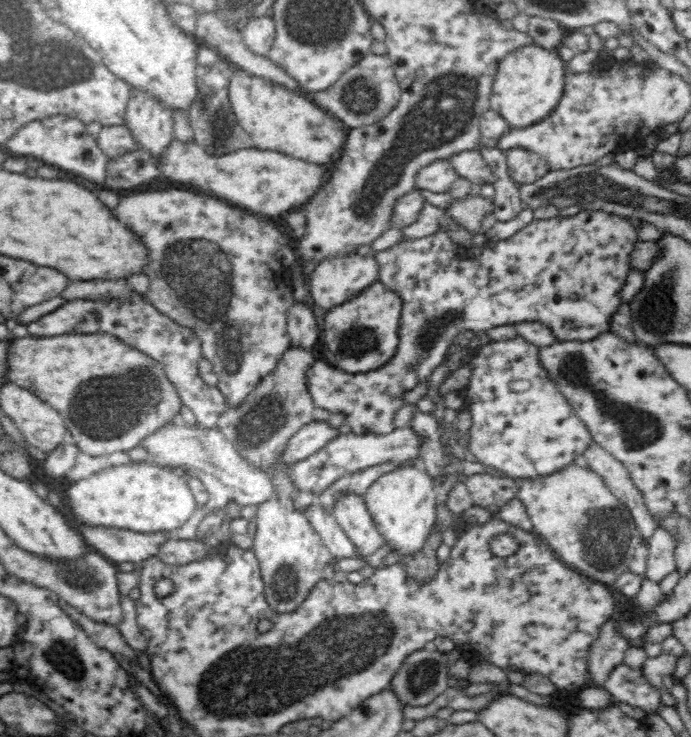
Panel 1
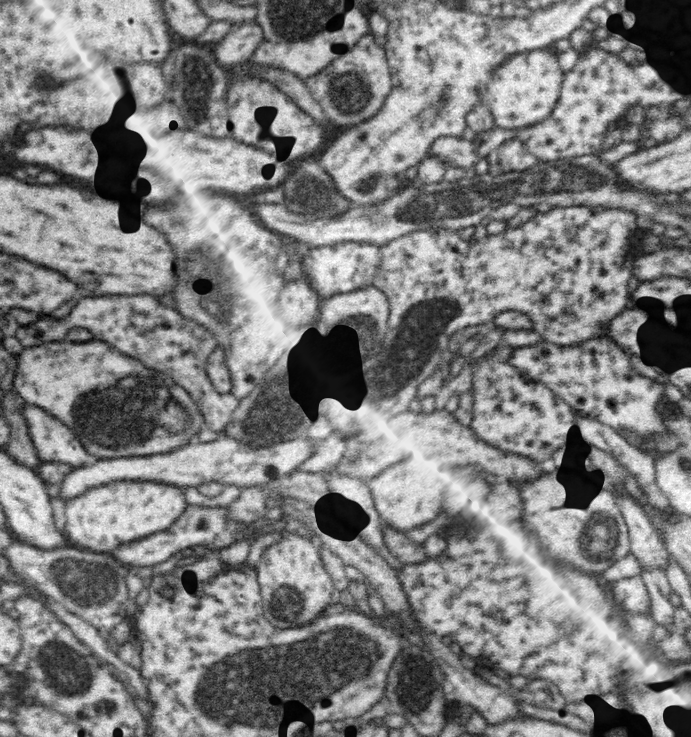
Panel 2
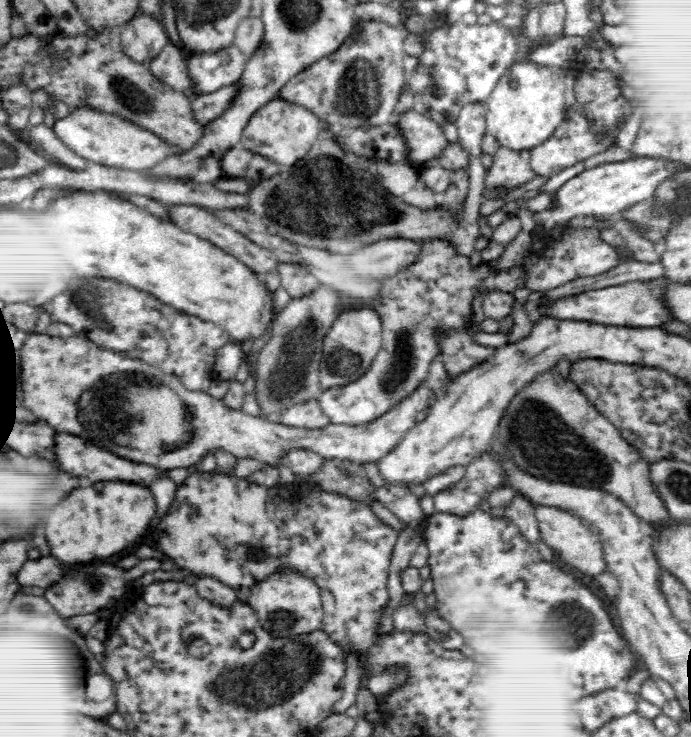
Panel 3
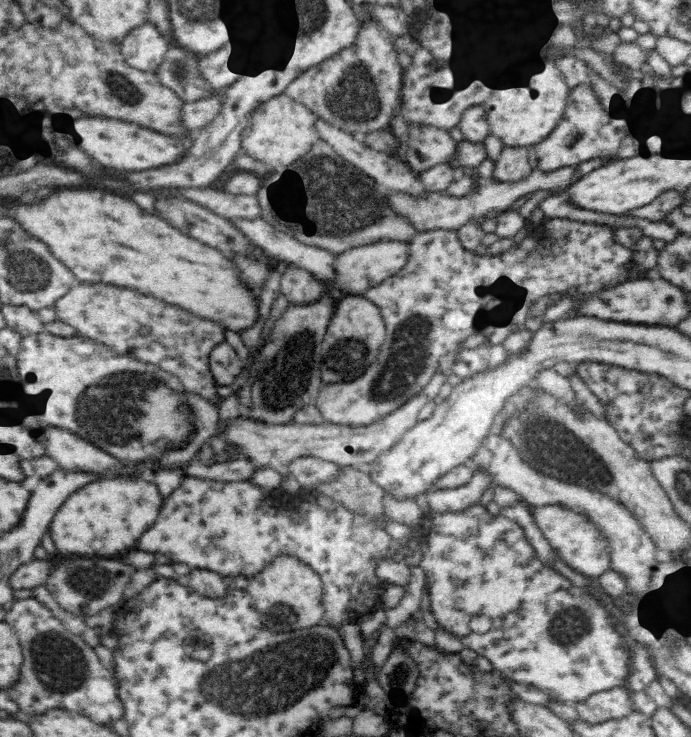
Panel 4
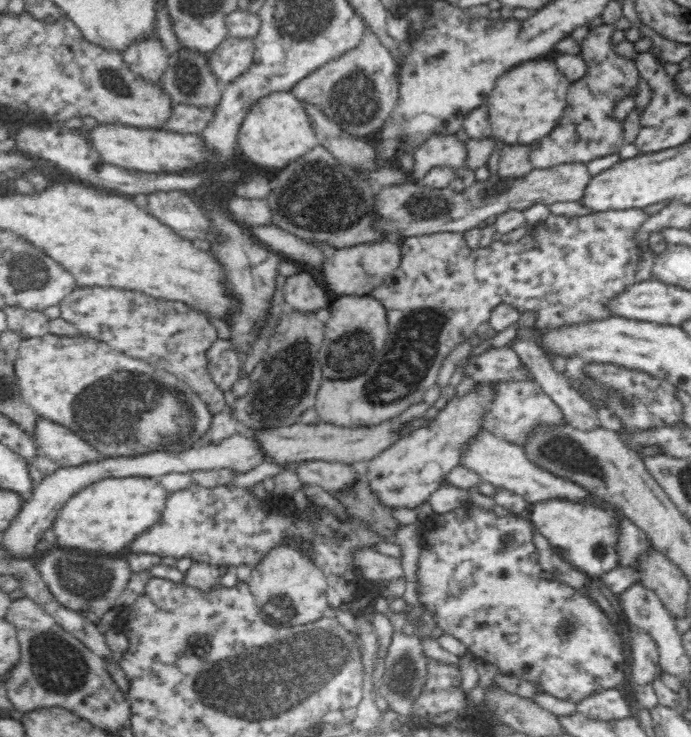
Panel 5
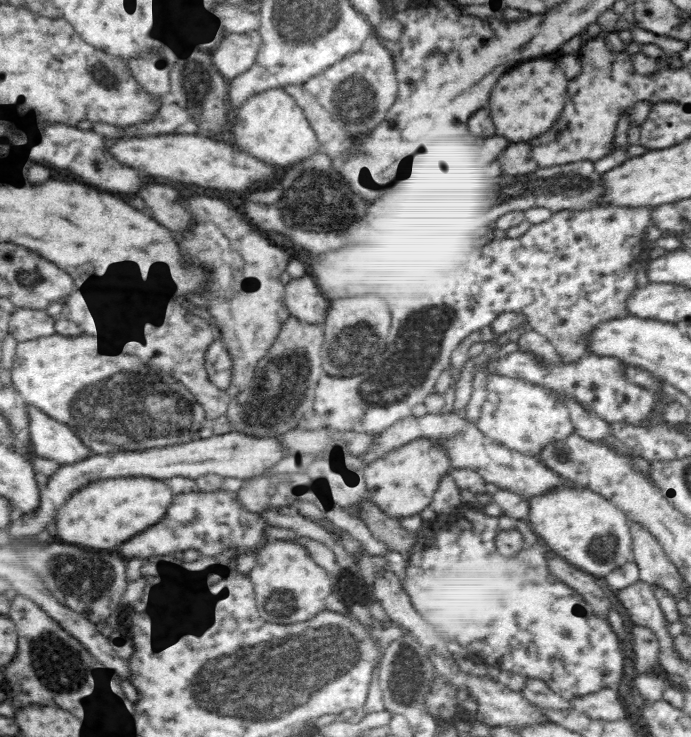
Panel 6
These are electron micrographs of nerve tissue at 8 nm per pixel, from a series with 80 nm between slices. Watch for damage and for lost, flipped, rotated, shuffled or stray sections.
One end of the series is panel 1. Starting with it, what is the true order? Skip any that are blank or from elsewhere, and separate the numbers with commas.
1, 2, 6, 5, 4, 3

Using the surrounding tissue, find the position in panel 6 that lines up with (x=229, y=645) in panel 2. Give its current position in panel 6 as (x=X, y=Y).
(x=224, y=639)

